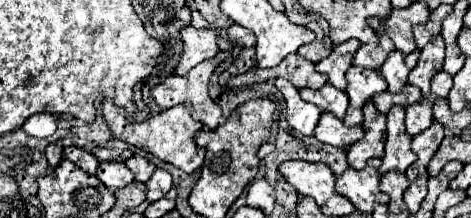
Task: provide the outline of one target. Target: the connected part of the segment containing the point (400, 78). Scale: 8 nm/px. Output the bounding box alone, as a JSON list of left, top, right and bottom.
[380,50,420,94]

